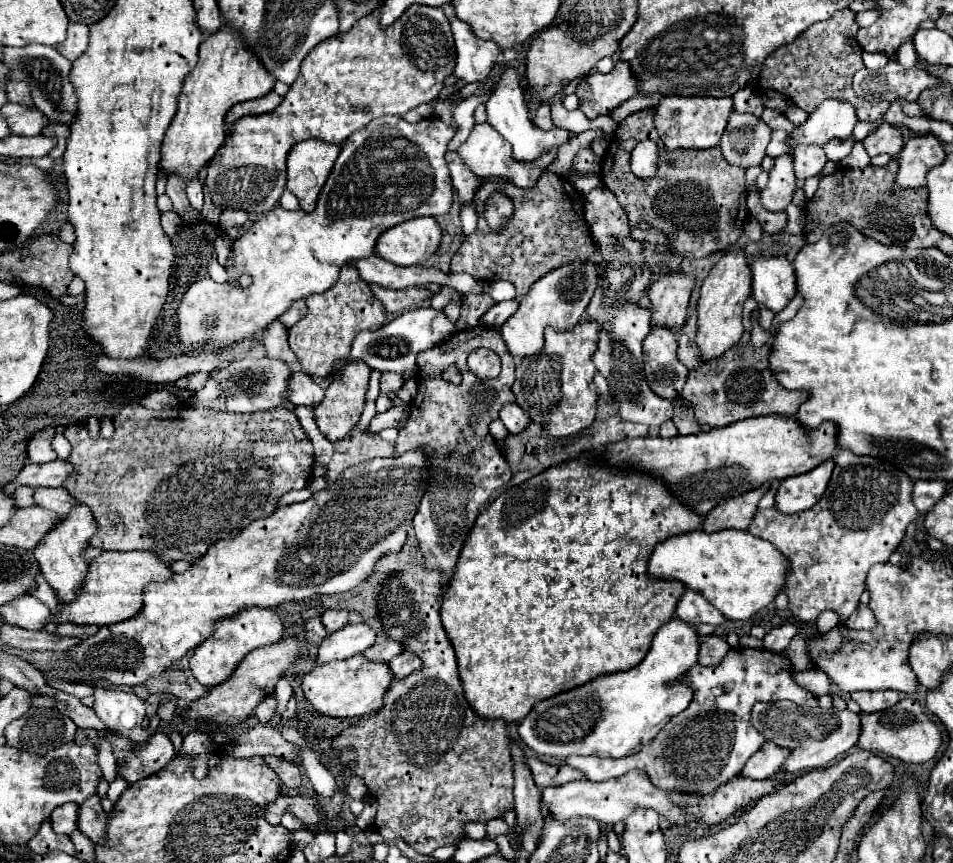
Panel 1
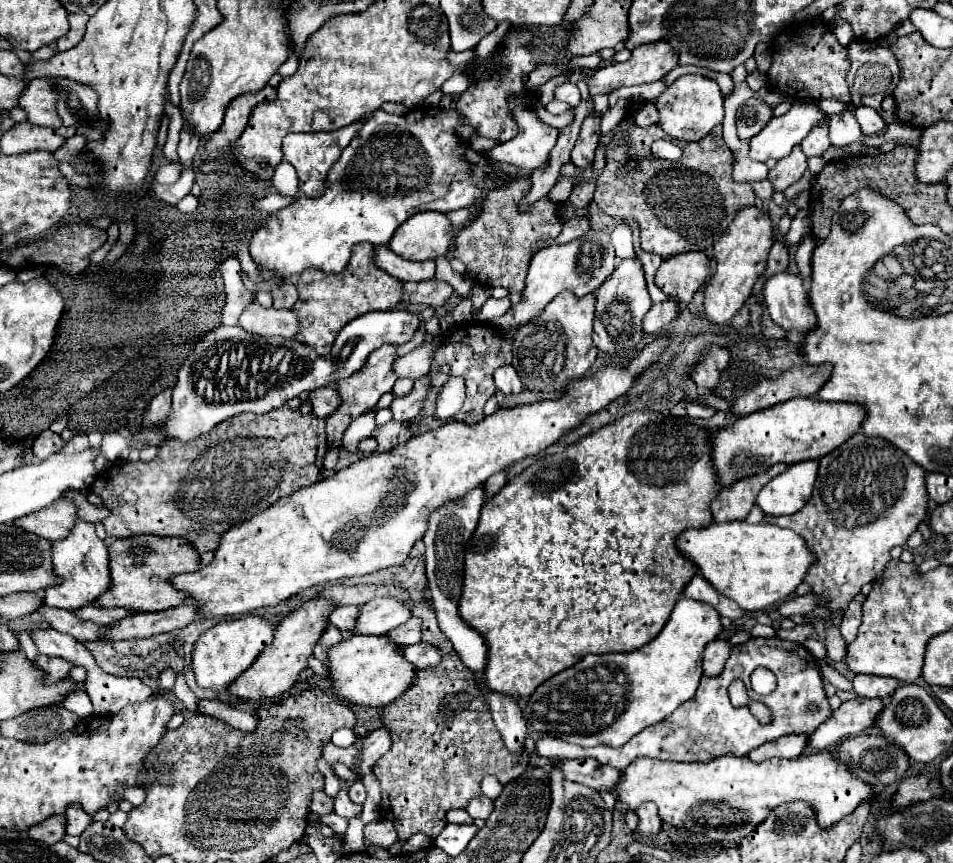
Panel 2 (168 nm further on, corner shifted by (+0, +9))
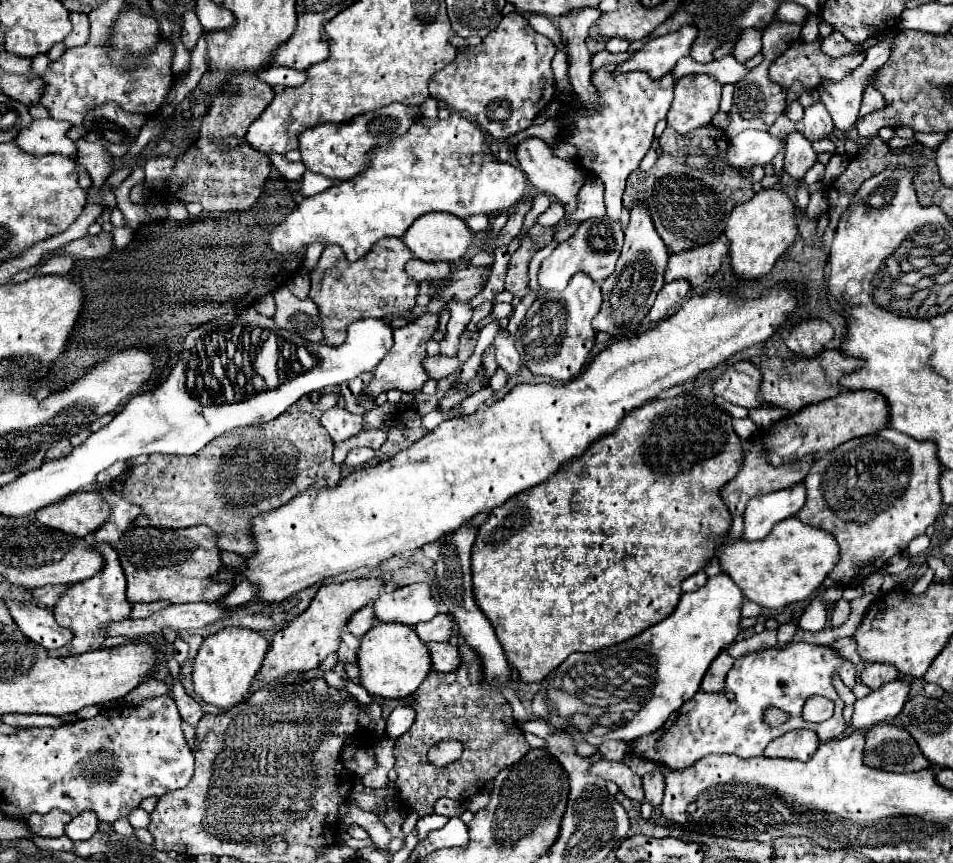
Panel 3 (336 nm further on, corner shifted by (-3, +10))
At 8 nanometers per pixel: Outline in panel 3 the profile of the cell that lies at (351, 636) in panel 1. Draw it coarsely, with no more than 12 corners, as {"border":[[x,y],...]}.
{"border":[[427,582],[383,592],[381,622],[419,624],[439,614]]}

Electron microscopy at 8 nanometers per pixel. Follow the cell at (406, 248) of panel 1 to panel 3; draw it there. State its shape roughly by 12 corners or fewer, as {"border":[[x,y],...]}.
{"border":[[425,214],[401,238],[415,258],[457,262],[473,232],[451,214]]}

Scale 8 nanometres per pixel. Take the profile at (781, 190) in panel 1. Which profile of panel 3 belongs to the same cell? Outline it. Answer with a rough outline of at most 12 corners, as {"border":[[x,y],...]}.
{"border":[[801,132],[787,136],[785,170],[803,180],[817,154]]}

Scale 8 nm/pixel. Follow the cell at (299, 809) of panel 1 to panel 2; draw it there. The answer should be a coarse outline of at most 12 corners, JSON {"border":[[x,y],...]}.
{"border":[[324,791],[310,797],[310,813],[330,813],[334,799]]}

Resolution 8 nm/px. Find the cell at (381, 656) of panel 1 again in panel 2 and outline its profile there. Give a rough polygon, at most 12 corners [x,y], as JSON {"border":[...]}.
{"border":[[408,619],[386,633],[394,645],[420,643],[422,621]]}

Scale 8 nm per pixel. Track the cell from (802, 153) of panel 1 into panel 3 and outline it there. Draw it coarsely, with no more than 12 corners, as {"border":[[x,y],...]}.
{"border":[[823,102],[805,110],[797,122],[811,142],[829,138],[835,130]]}

